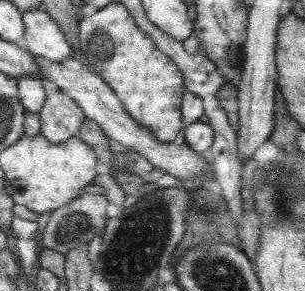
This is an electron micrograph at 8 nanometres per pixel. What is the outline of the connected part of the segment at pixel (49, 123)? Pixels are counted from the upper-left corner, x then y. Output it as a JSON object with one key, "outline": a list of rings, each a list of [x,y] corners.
{"outline":[[[54,89],[46,93],[46,101],[38,115],[40,115],[40,137],[44,137],[52,145],[76,137],[78,129],[86,119],[82,109],[68,95]]]}

